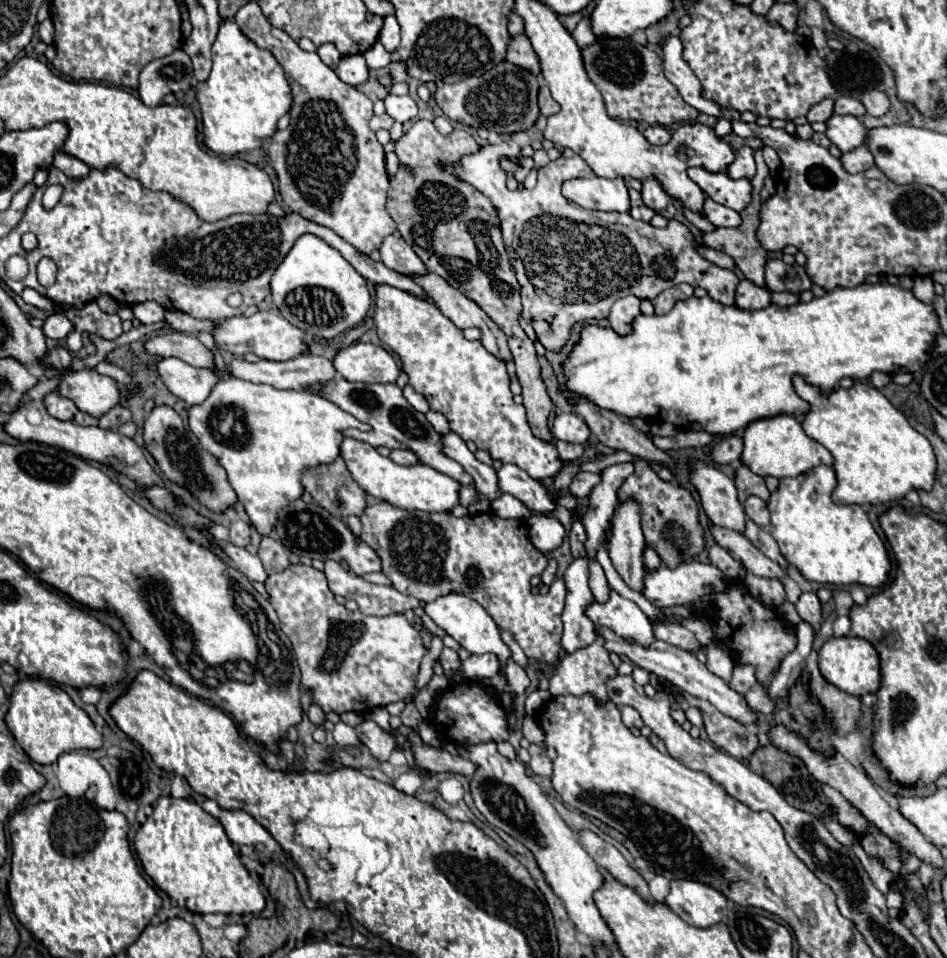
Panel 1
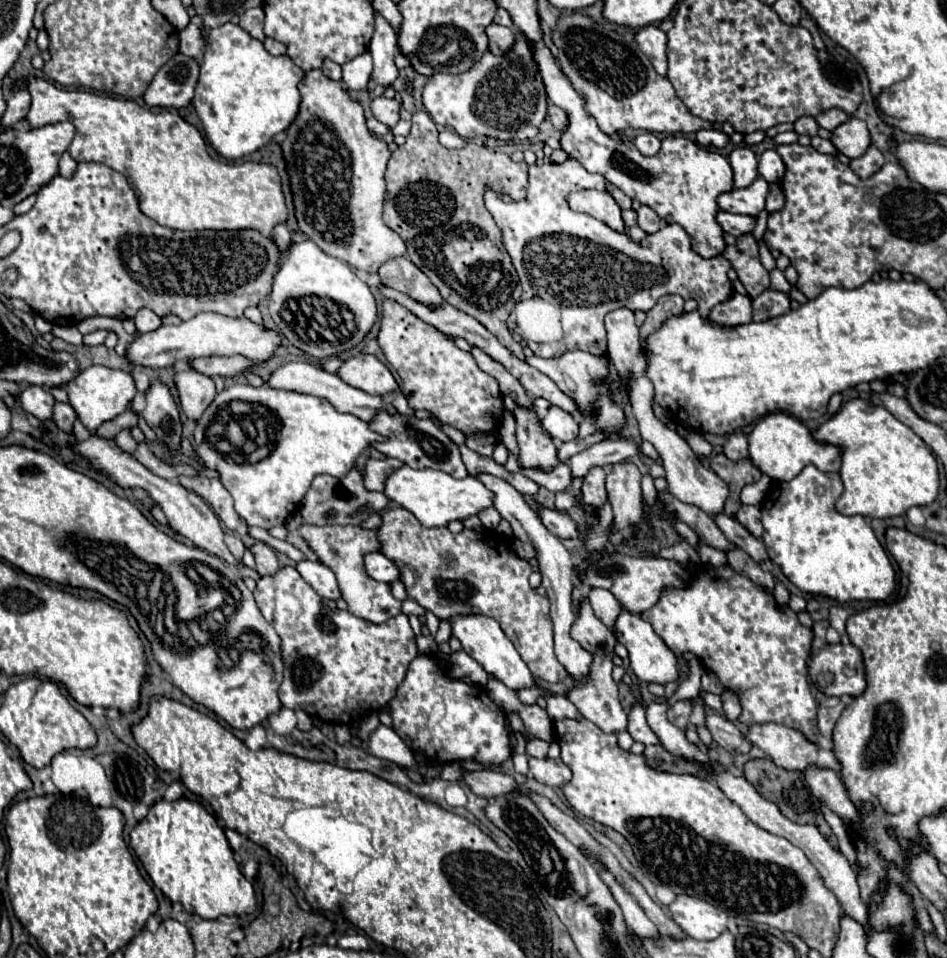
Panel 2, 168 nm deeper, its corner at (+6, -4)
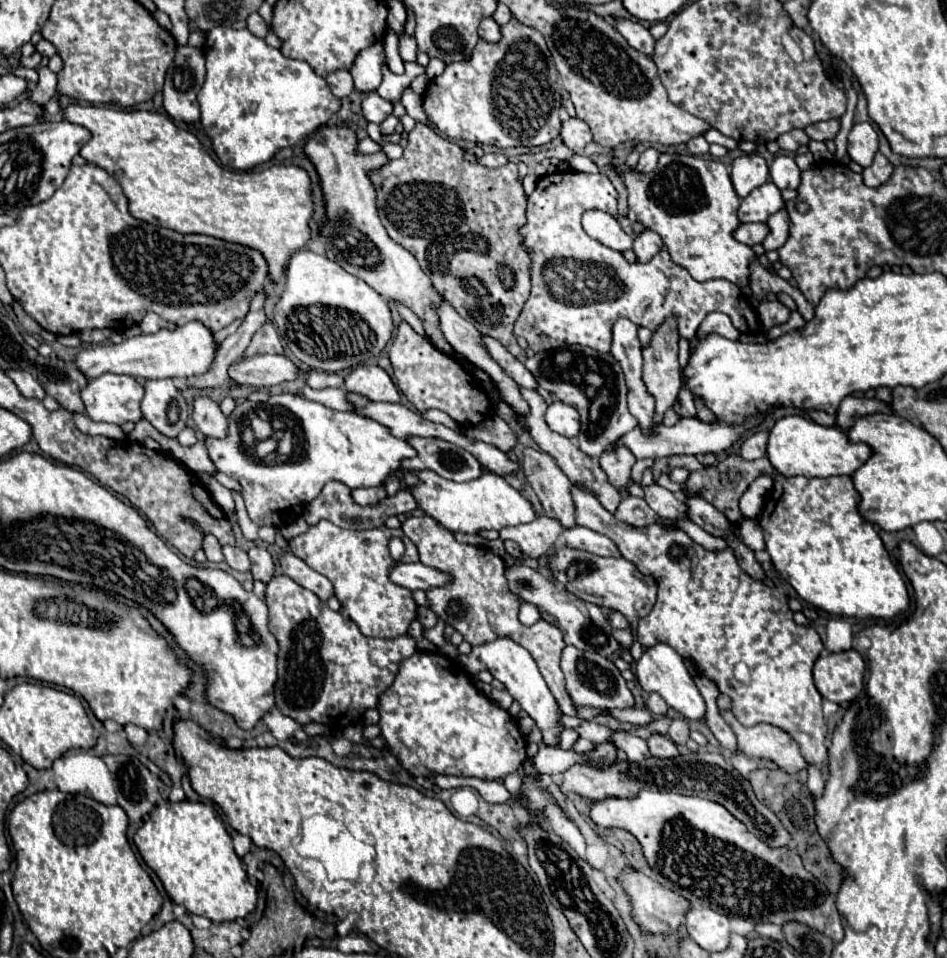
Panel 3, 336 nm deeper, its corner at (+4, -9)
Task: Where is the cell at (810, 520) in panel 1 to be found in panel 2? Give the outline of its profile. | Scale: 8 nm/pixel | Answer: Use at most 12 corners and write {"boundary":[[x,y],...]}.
{"boundary":[[839,473],[773,483],[769,559],[801,591],[883,601],[895,569]]}

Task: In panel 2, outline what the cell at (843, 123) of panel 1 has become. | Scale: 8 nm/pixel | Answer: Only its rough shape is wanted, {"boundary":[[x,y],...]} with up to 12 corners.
{"boundary":[[851,117],[831,133],[831,143],[849,159],[869,147],[865,121]]}

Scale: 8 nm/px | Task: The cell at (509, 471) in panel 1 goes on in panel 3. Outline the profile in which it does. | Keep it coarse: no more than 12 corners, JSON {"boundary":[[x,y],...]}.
{"boundary":[[583,526],[563,530],[567,546],[595,556],[621,556],[607,536]]}

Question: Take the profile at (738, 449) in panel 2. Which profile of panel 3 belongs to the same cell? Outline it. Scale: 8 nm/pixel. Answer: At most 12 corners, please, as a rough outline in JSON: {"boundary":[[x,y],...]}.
{"boundary":[[767,432],[741,440],[741,456],[757,460],[767,454]]}

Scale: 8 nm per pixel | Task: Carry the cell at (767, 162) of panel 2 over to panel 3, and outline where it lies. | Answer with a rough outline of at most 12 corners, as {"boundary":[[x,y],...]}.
{"boundary":[[787,154],[775,156],[771,180],[781,190],[797,188],[801,170]]}

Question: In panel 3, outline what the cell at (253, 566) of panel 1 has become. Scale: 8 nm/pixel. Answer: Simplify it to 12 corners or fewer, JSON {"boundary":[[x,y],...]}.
{"boundary":[[205,534],[203,550],[209,562],[223,562],[215,536]]}

